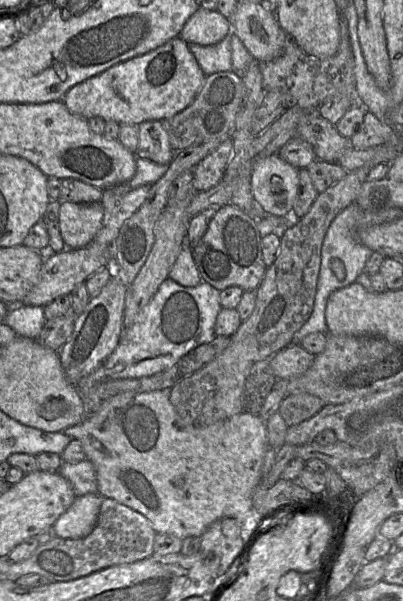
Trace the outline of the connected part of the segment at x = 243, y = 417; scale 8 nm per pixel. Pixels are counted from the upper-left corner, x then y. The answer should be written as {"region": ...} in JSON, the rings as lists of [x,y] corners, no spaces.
{"region":[[[157,390],[143,393],[127,391],[119,393],[104,400],[98,410],[89,414],[81,423],[71,426],[63,432],[72,439],[77,439],[82,443],[86,460],[91,461],[96,470],[98,494],[103,498],[112,498],[143,514],[157,533],[172,534],[182,540],[190,536],[200,537],[213,522],[222,518],[235,519],[241,528],[241,524],[249,515],[249,511],[252,508],[252,495],[262,480],[262,465],[265,454],[270,448],[266,421],[257,414],[243,411],[209,426],[196,427],[183,425],[175,407],[170,401],[169,391]]]}

